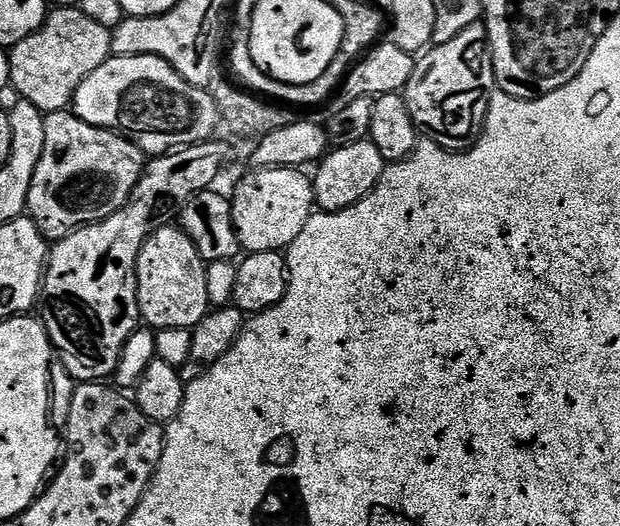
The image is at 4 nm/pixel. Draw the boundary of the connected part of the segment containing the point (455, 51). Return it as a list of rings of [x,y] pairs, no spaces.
[[[483,24],[466,27],[450,43],[432,45],[417,60],[410,83],[402,96],[417,130],[427,140],[438,143],[453,153],[471,149],[484,129],[488,104],[496,89],[496,76],[489,50],[488,31]]]

